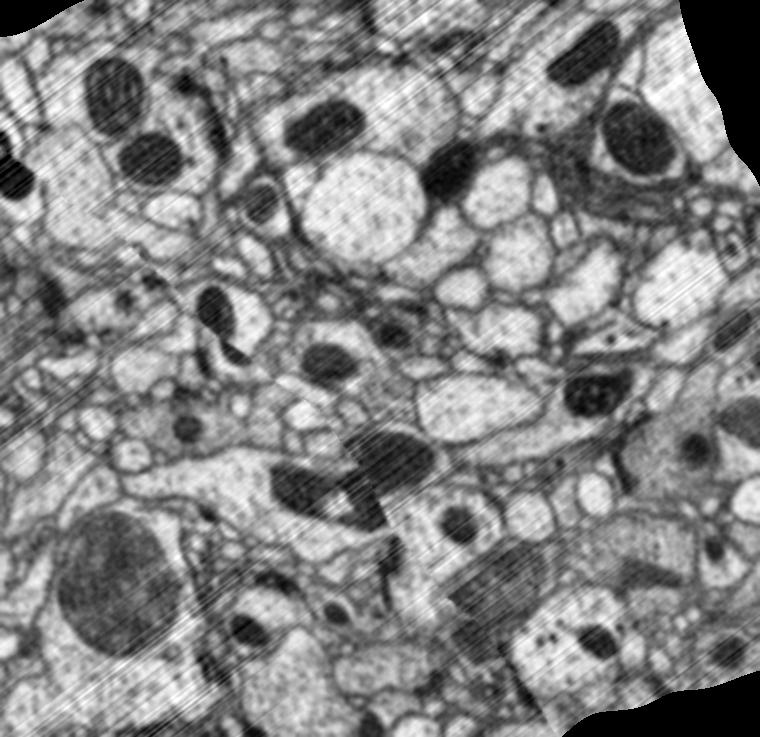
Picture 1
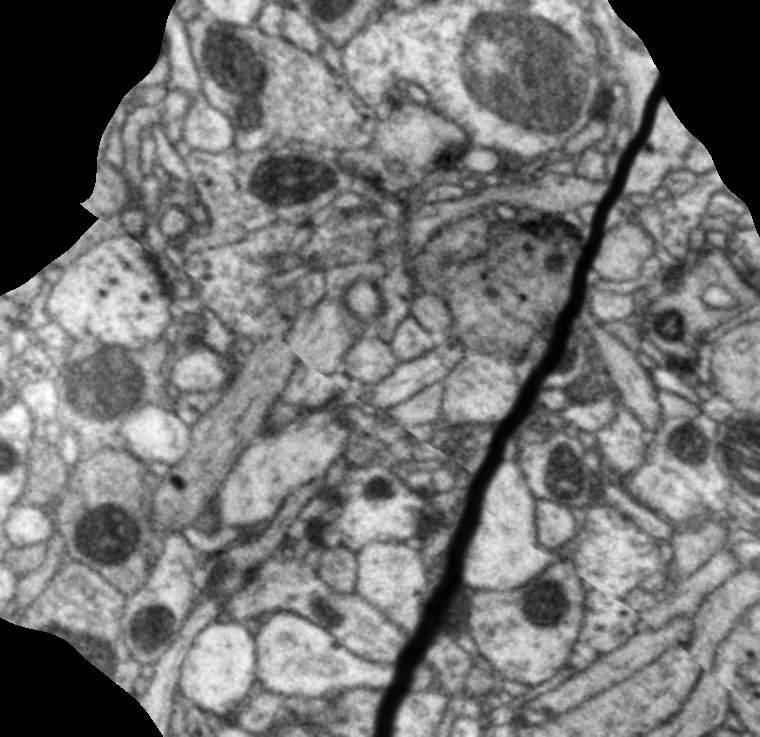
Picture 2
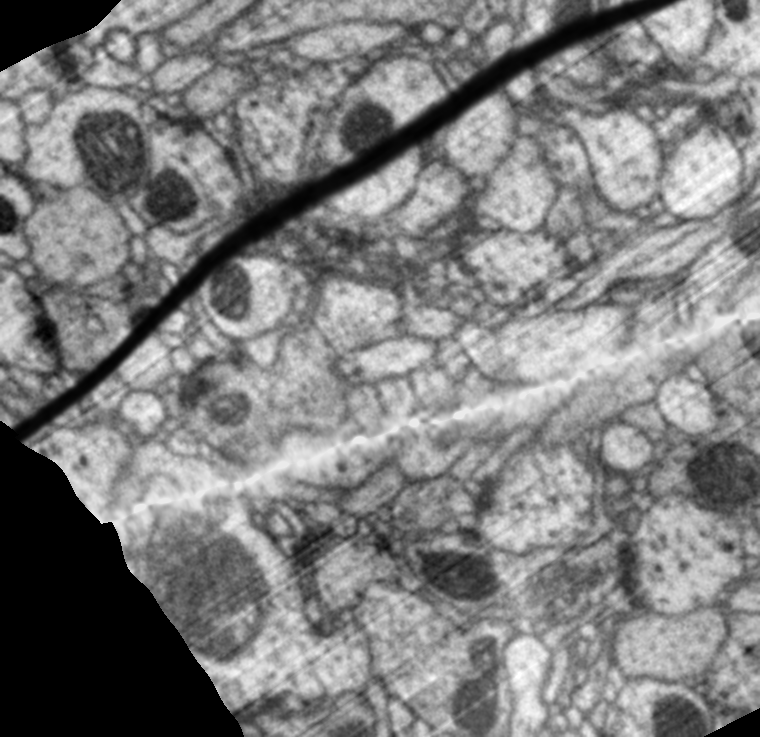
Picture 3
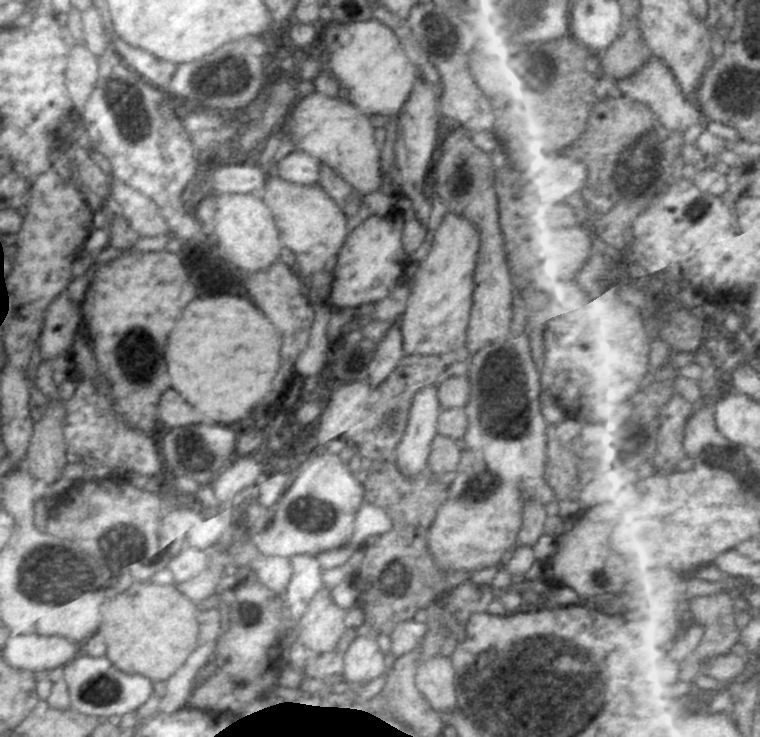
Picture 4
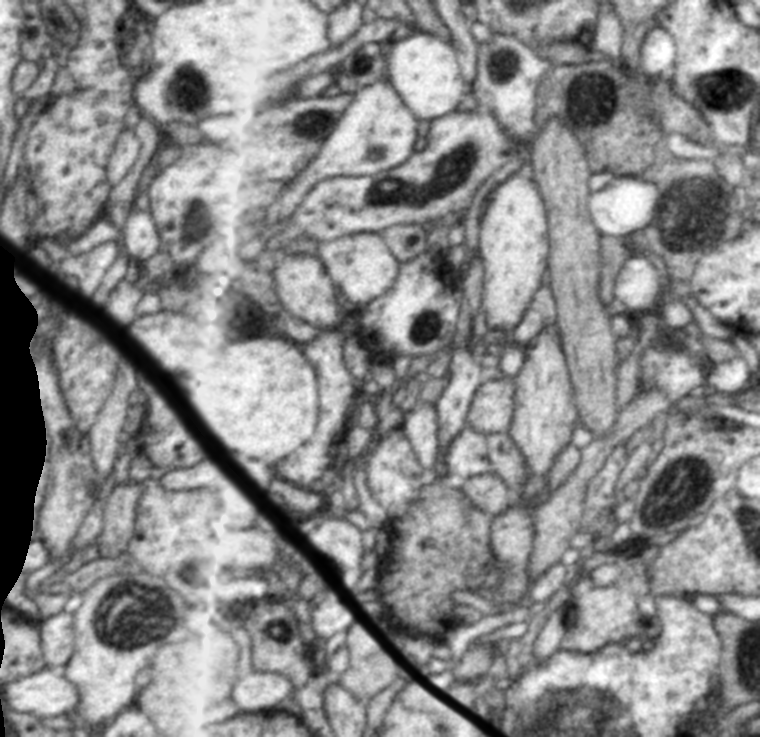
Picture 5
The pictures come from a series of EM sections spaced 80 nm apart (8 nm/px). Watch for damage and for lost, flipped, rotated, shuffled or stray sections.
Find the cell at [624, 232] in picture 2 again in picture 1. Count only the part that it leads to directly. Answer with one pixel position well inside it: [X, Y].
[135, 370]

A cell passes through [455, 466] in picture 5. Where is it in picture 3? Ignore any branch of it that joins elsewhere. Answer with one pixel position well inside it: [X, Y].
[397, 398]

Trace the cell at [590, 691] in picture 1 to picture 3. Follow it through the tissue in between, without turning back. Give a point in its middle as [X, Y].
[755, 597]

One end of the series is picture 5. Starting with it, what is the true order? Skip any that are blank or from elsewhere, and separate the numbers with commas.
5, 2, 3, 4, 1

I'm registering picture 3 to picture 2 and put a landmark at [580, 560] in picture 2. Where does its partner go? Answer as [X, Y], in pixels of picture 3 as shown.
[315, 132]

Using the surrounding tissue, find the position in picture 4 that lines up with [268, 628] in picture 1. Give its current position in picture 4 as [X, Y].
[609, 550]

